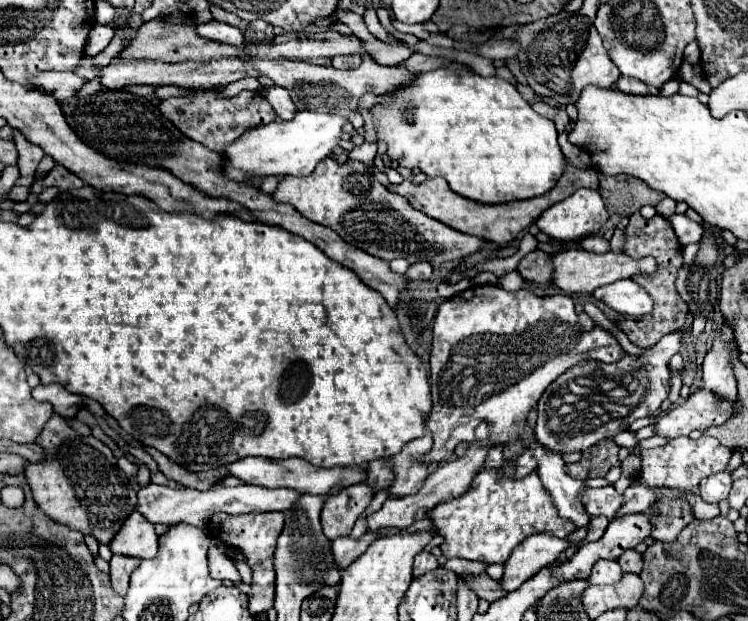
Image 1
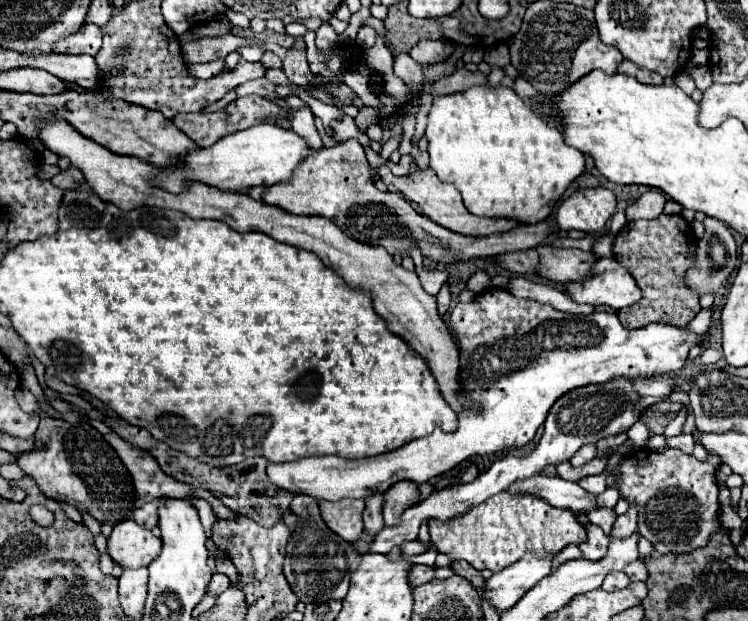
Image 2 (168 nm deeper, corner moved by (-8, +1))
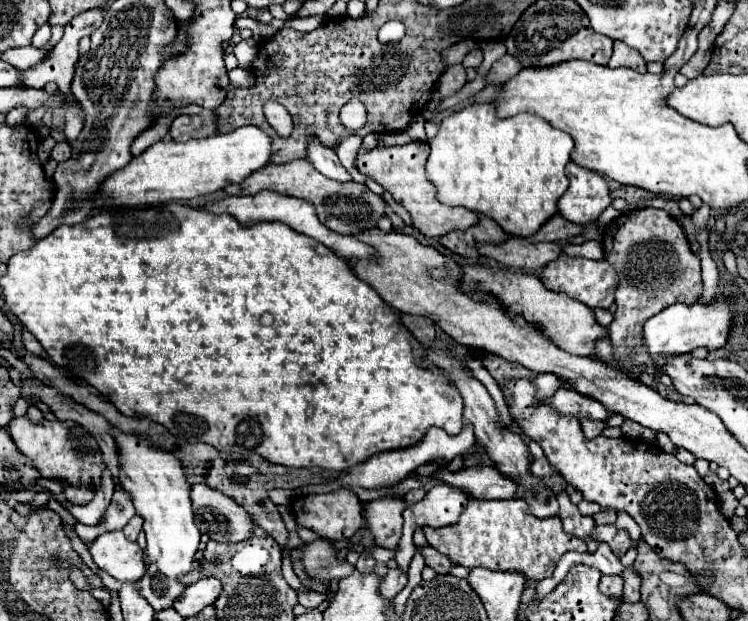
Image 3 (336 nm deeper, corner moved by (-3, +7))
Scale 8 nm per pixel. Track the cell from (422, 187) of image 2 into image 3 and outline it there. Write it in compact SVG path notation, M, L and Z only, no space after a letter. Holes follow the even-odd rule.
M411 142L405 146L377 146L373 150L361 148L357 152L355 166L361 174L373 178L381 184L397 204L401 204L409 216L413 228L417 228L427 238L439 238L453 230L467 230L477 222L477 214L465 208L451 208L437 200L433 184L425 178L425 162L429 158L429 144L427 142Z

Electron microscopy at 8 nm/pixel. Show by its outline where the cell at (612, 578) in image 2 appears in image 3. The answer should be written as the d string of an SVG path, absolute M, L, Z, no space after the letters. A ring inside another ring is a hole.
M603 576L601 584L599 584L599 590L605 596L621 598L623 596L623 578L621 576Z

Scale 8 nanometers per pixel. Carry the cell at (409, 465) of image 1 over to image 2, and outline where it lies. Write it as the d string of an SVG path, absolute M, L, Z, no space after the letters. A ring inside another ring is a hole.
M400 480L386 490L384 498L386 498L386 502L384 502L384 524L392 526L392 524L400 522L400 514L406 508L418 504L420 490L418 490L416 482Z

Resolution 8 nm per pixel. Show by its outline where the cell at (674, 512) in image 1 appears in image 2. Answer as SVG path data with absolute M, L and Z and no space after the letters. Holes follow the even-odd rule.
M666 448L662 452L640 450L626 456L606 482L618 486L622 498L638 504L638 532L648 538L660 554L686 552L704 546L712 530L720 528L716 480L720 464L714 452L708 452L708 458L702 462L694 454L686 454L678 448Z

